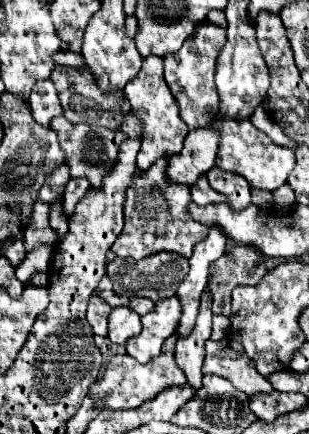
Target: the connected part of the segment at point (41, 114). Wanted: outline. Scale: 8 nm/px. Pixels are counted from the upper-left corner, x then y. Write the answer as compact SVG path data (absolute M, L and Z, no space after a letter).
M43 80L43 82L35 84L35 88L29 96L29 106L31 106L33 118L43 126L49 126L49 122L55 116L63 114L63 108L61 108L57 92L55 92L55 86L49 80Z

